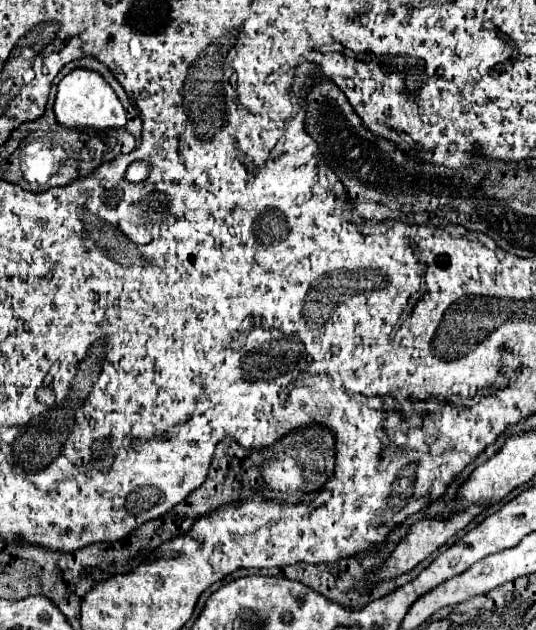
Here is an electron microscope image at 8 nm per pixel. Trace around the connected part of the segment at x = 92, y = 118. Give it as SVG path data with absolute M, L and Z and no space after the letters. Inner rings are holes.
M78 68L72 70L68 76L62 78L58 84L58 94L54 102L54 114L60 126L74 128L74 130L118 130L126 128L126 112L114 94L114 90L108 86L108 82L94 70Z

